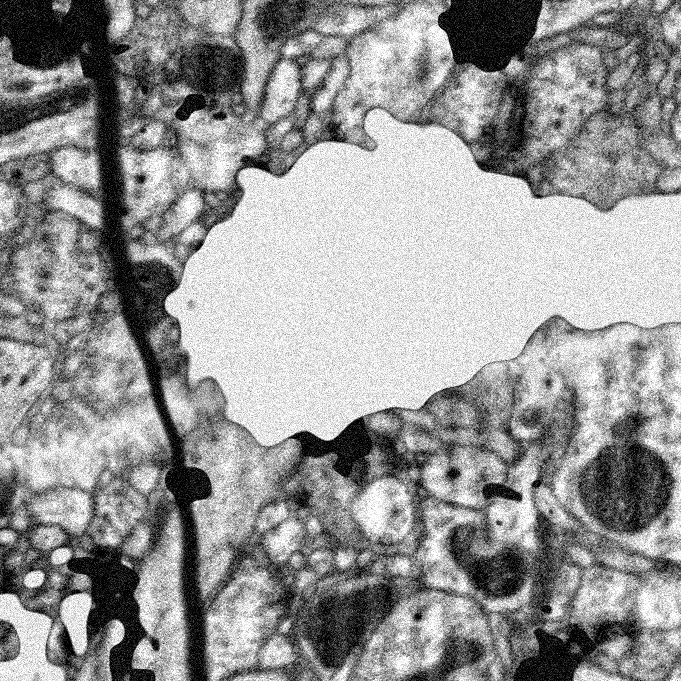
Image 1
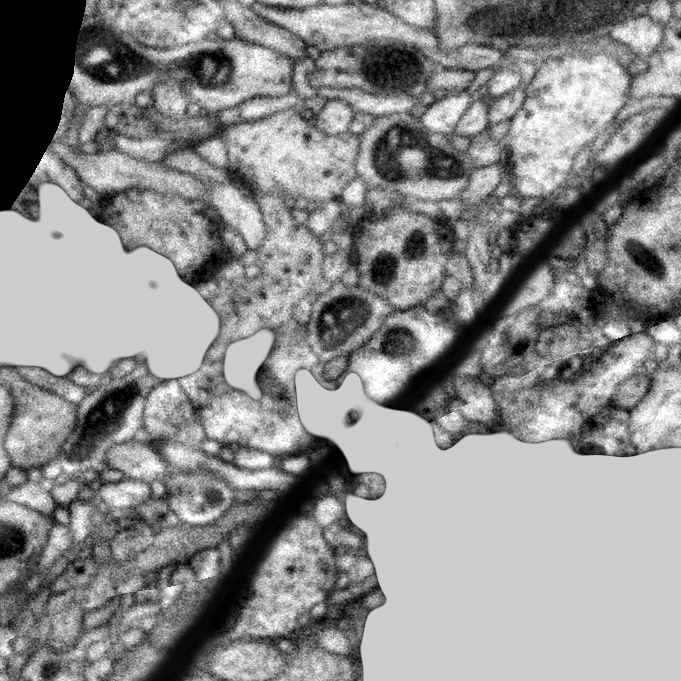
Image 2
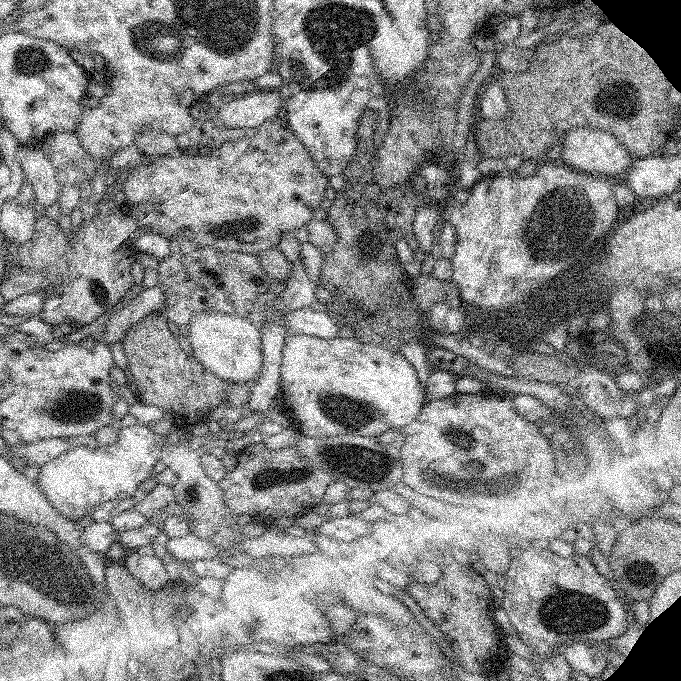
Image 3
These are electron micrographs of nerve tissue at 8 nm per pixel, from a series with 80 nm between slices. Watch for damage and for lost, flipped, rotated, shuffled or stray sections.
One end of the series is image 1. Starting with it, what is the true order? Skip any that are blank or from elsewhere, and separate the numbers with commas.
1, 2, 3

